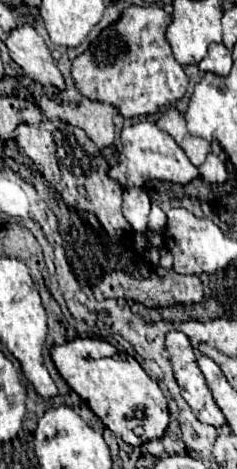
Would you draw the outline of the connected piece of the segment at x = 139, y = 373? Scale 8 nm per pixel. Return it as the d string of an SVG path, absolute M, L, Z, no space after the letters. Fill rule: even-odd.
M73 339L63 345L51 347L51 359L65 379L65 383L89 405L89 409L123 441L129 445L143 445L149 439L161 437L169 423L167 399L161 393L157 381L153 381L143 367L127 353L117 351L103 339ZM143 407L147 413L145 421L133 417L133 409Z

